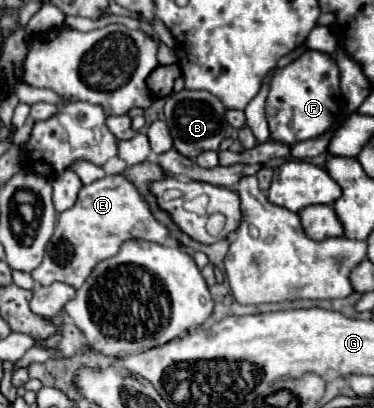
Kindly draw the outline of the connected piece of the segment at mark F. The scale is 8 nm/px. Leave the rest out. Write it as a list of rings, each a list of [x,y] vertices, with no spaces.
[[[306,51],[302,57],[298,57],[284,69],[276,69],[270,79],[270,91],[266,97],[266,119],[268,119],[272,141],[294,145],[298,141],[306,141],[326,133],[340,113],[340,101],[342,101],[342,93],[338,85],[336,61],[330,55],[318,55],[318,51]]]

